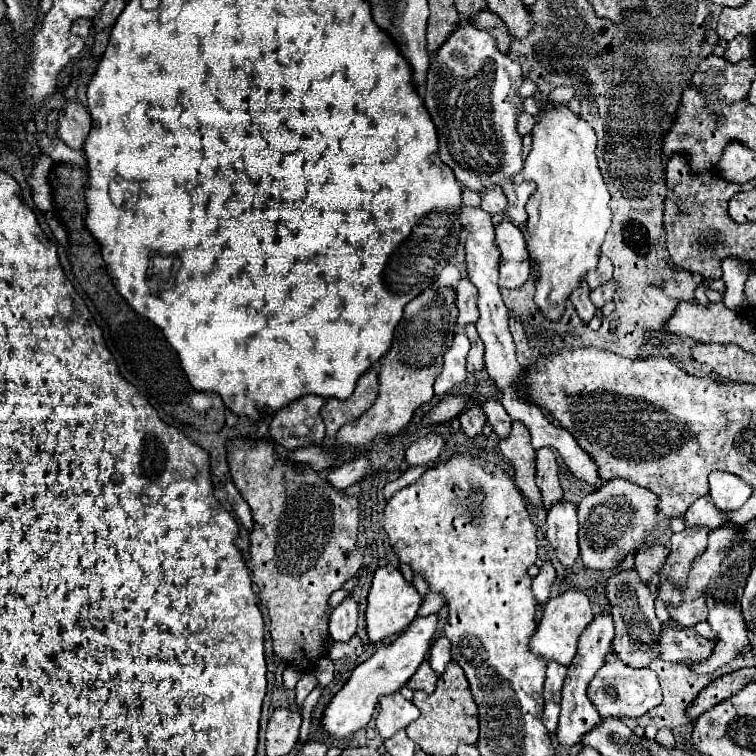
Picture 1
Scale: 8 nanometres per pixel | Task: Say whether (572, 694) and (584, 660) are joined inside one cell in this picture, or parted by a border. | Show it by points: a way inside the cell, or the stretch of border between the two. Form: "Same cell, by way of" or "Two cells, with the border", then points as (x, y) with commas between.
Same cell, by way of (580, 679)

